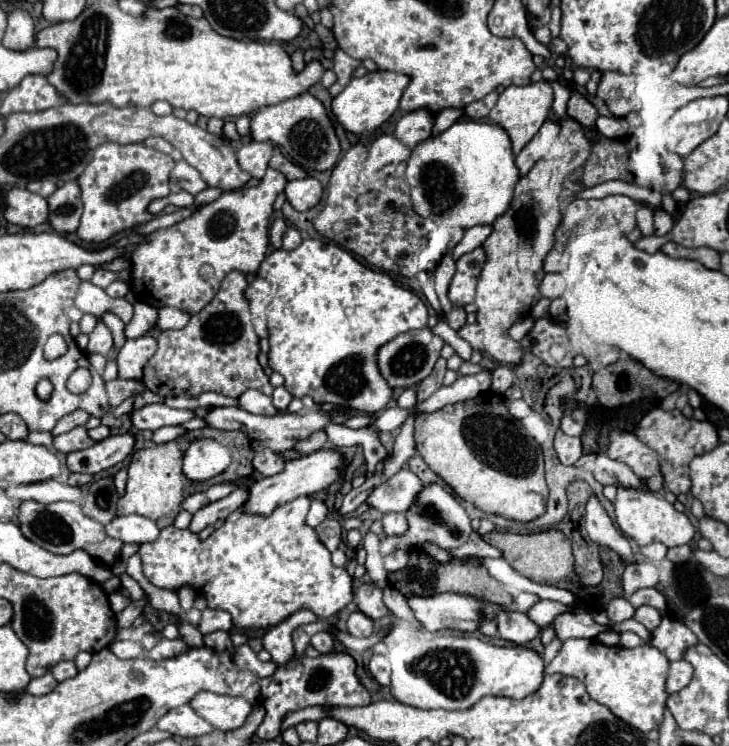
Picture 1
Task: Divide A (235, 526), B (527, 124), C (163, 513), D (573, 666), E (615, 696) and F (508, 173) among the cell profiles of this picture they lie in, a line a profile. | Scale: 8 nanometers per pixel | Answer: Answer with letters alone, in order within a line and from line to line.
A
B
C
D E
F

